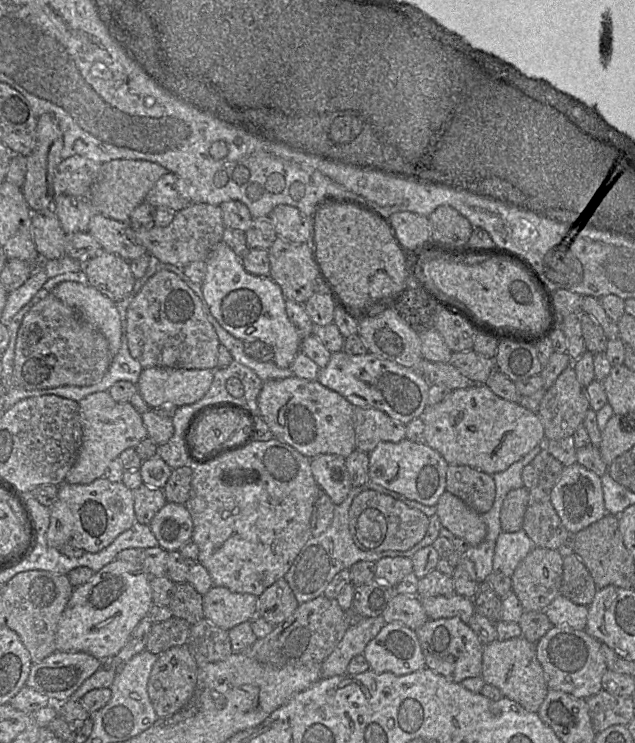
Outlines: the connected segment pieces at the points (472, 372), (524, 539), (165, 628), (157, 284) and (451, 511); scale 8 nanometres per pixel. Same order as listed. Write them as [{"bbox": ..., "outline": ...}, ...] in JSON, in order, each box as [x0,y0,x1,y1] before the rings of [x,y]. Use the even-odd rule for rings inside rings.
[{"bbox":[449,349,496,384],"outline":[[[473,349],[452,352],[449,363],[465,375],[471,384],[486,384],[490,374],[496,369],[493,358],[484,357]]]},{"bbox":[493,530,535,577],"outline":[[[524,530],[501,532],[496,540],[493,572],[512,577],[518,564],[535,547]]]},{"bbox":[146,616,191,655],"outline":[[[174,616],[164,622],[153,623],[146,650],[159,655],[172,647],[186,645],[191,626],[186,620]]]},{"bbox":[126,270,218,368],"outline":[[[160,270],[151,276],[129,304],[126,322],[130,354],[143,368],[217,368],[218,336],[197,295],[175,273]]]},{"bbox":[436,491,487,546],"outline":[[[445,491],[436,504],[436,515],[443,528],[470,546],[482,543],[487,534],[483,517],[468,507],[460,498]]]}]

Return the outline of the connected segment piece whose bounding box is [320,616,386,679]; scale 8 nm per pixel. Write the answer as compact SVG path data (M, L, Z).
M383 616L354 620L334 651L322 662L321 679L348 673L351 660L363 654L367 644L386 624Z

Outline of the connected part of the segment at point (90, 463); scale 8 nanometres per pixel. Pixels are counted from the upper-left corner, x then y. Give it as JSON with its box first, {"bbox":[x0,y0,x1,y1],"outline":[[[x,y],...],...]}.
{"bbox":[65,391,148,484],"outline":[[[108,391],[96,392],[78,402],[82,443],[77,460],[65,476],[69,484],[90,484],[105,475],[112,460],[128,448],[135,448],[148,437],[142,416],[127,403],[116,402]]]}

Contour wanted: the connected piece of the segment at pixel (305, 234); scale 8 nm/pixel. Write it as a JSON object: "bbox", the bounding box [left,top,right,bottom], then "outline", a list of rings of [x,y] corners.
{"bbox":[268,204,312,243],"outline":[[[283,204],[278,205],[271,211],[268,219],[279,238],[290,243],[312,243],[312,218],[305,217],[297,208]]]}

